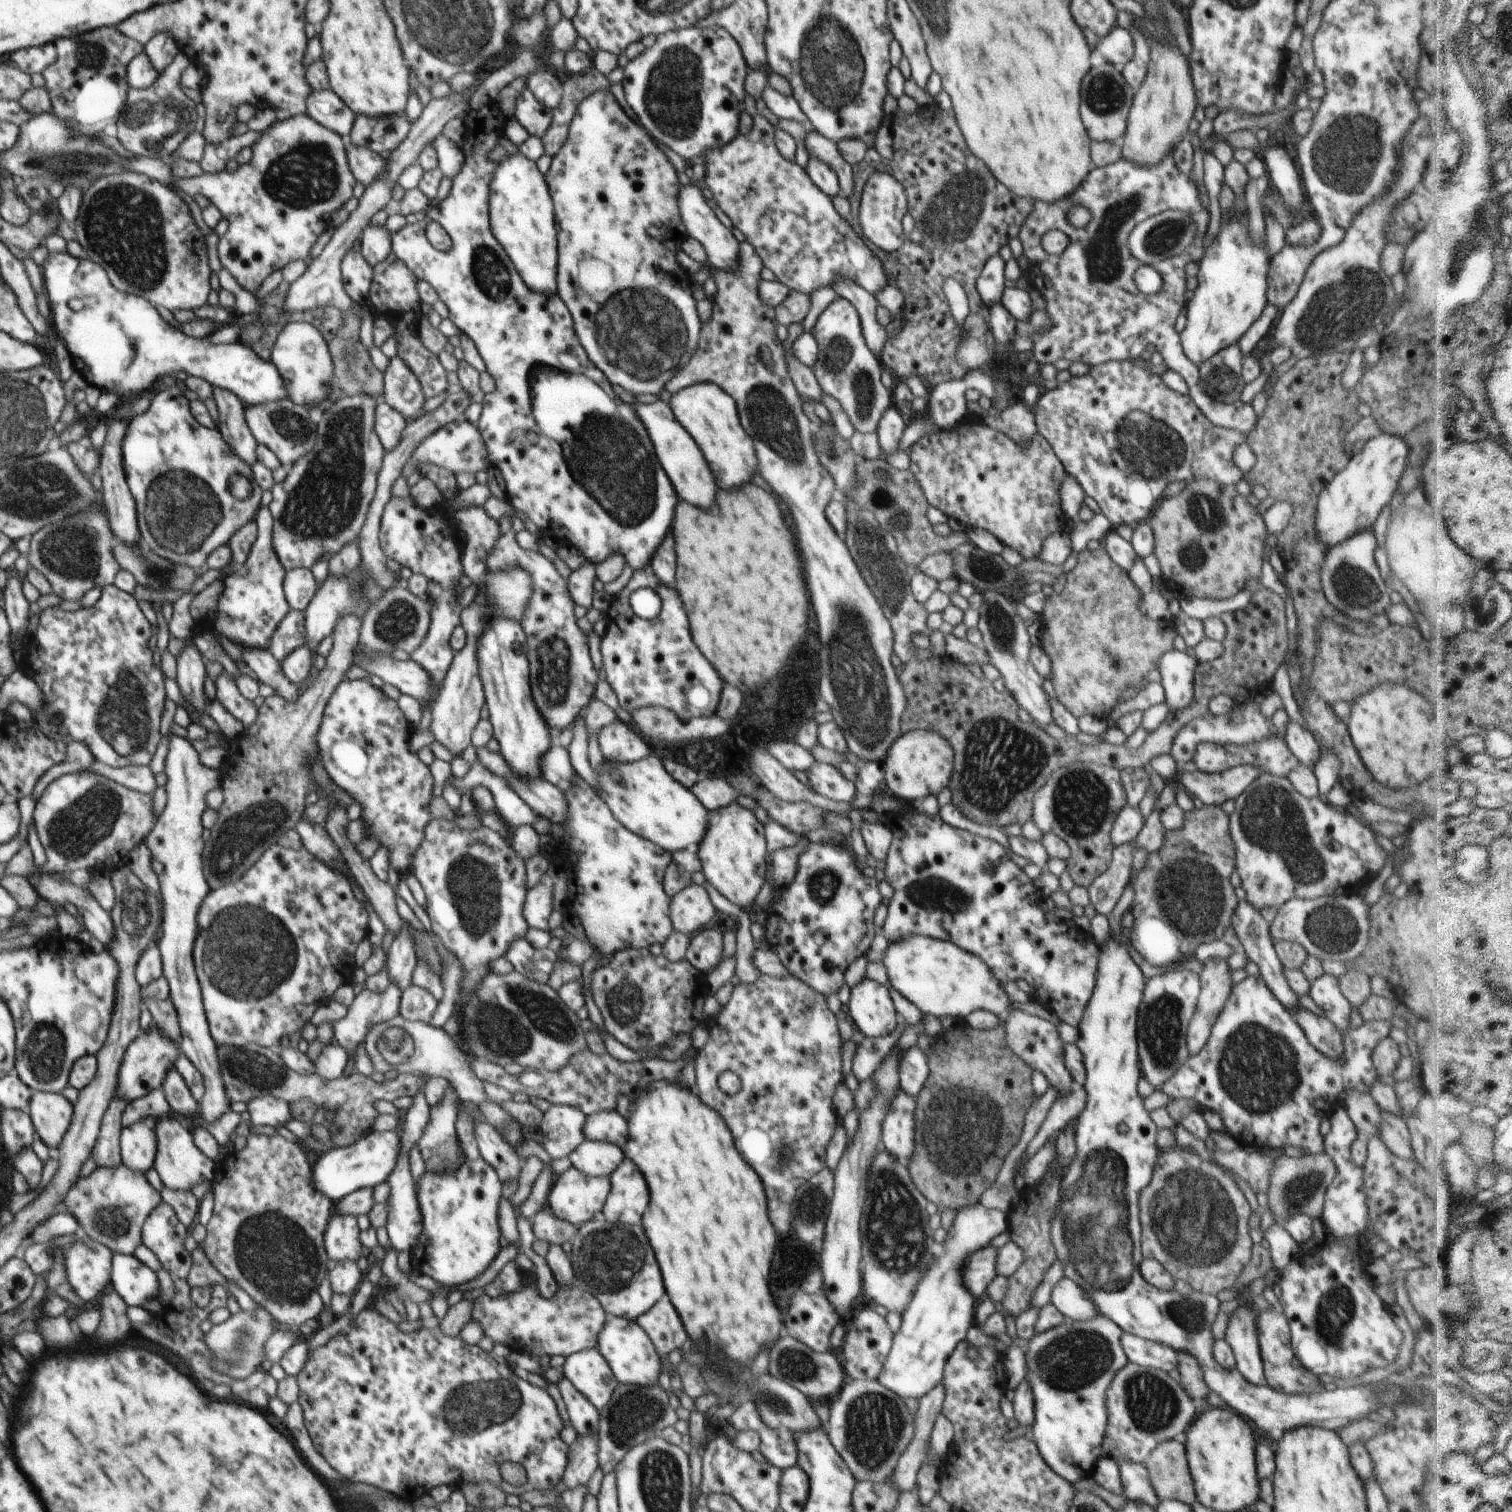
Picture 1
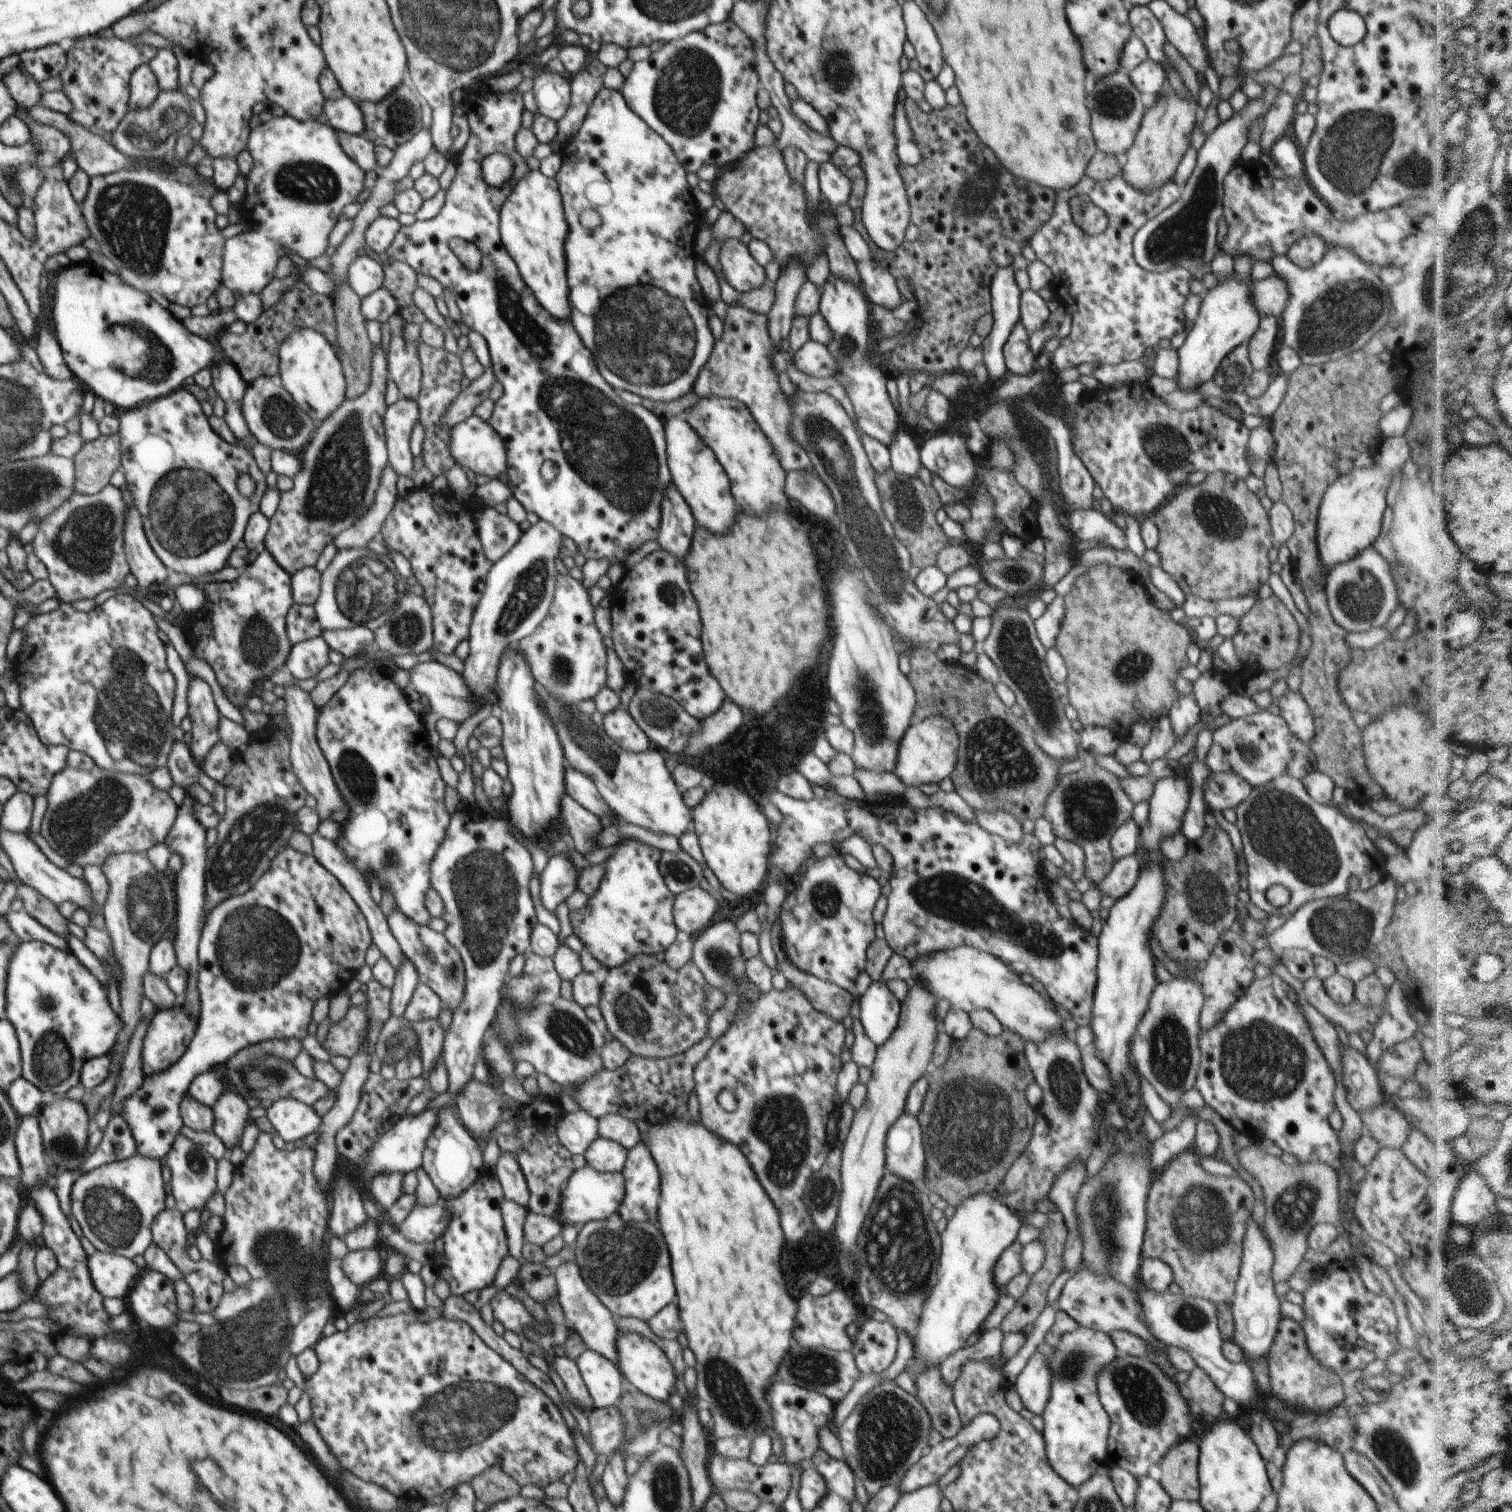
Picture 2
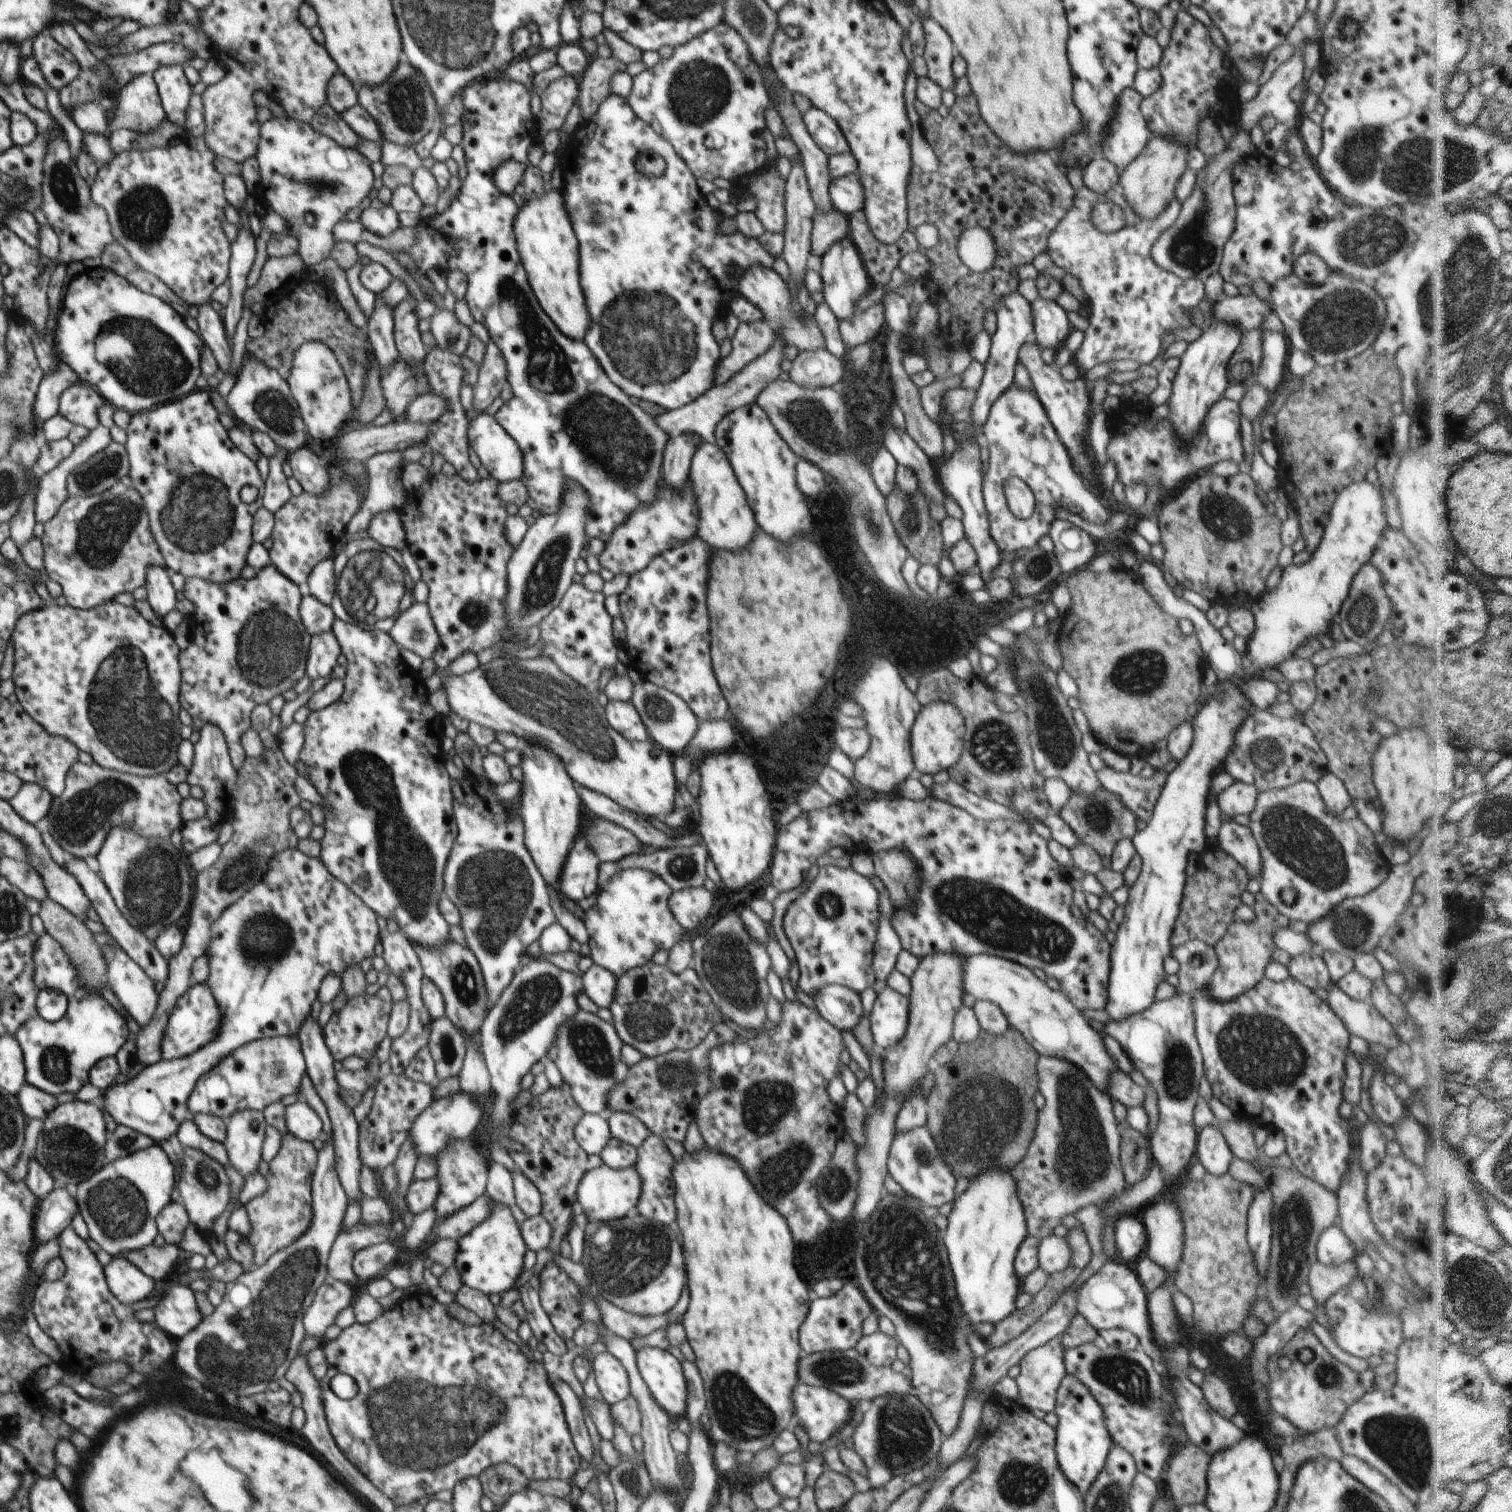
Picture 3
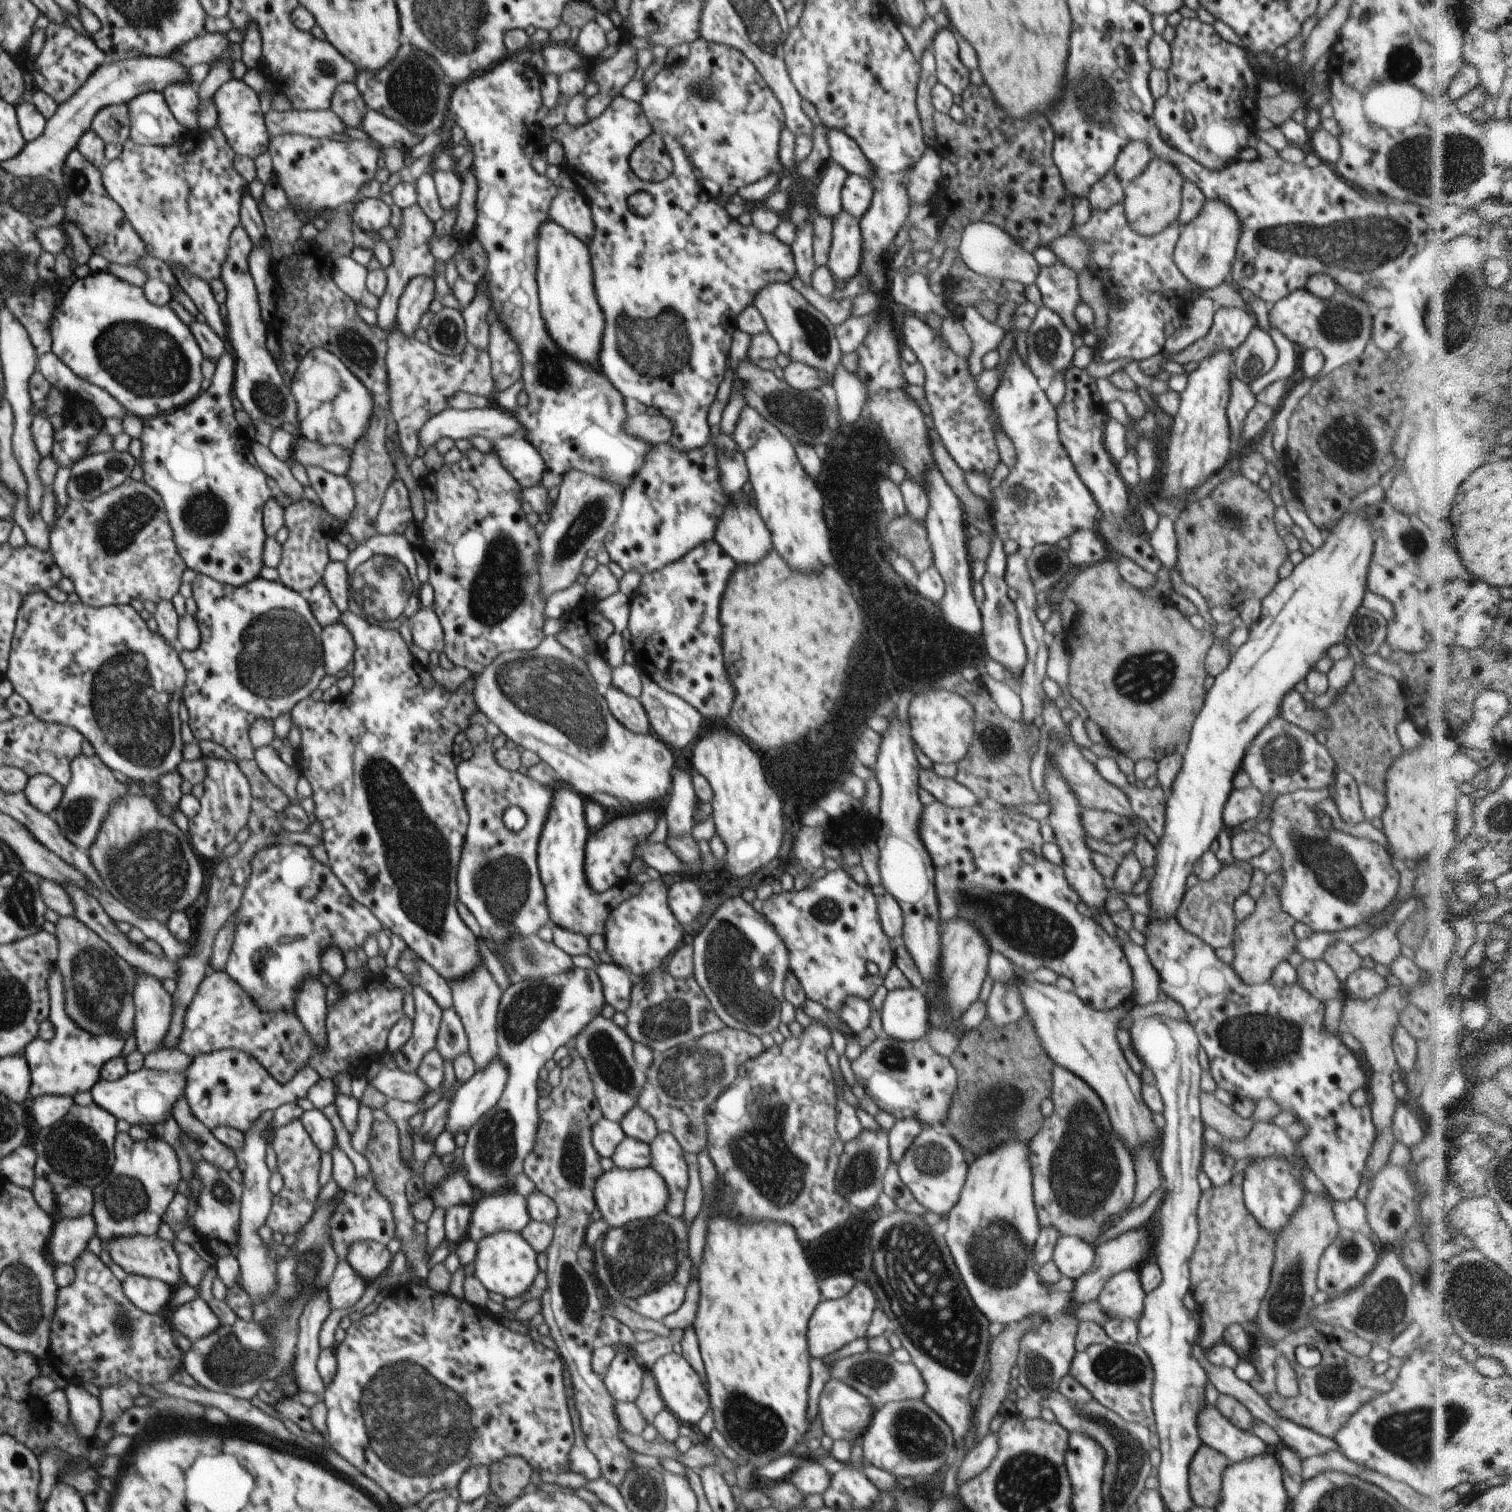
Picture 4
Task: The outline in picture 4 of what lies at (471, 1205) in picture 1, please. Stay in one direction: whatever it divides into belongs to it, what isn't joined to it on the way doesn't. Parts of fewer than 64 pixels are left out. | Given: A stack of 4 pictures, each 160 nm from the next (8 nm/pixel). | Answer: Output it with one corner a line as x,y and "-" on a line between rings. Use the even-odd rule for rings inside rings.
498,1231
477,1241
474,1275
490,1292
497,1292
505,1298
520,1298
528,1292
540,1272
536,1256
537,1252
520,1233

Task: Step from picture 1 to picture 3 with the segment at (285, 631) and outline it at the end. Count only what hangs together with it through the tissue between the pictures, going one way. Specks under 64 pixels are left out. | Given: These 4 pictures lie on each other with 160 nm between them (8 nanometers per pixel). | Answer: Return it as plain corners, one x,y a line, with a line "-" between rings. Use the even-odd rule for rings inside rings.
312,595
302,597
299,613
310,635
330,631
337,619
330,605

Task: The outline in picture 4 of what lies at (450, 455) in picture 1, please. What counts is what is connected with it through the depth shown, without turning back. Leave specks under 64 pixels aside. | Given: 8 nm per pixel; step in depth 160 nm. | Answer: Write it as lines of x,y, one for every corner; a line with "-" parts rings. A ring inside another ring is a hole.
504,437
492,444
492,452
499,456
501,463
524,489
541,484
545,462
530,441

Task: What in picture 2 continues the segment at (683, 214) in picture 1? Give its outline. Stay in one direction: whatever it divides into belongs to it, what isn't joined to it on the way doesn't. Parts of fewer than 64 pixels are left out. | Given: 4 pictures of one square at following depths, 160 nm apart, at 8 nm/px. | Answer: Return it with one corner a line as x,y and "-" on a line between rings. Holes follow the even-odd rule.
739,240
723,242
718,264
725,280
736,293
759,289
768,282
765,267
754,260
749,248

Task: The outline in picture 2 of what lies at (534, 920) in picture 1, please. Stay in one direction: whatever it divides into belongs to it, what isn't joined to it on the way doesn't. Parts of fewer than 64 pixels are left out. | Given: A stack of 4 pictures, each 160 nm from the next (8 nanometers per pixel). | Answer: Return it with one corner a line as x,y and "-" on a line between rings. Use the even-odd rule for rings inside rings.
555,854
549,857
546,868
539,878
540,896
544,907
550,912
565,902
575,890
578,890
578,873
572,860
566,854

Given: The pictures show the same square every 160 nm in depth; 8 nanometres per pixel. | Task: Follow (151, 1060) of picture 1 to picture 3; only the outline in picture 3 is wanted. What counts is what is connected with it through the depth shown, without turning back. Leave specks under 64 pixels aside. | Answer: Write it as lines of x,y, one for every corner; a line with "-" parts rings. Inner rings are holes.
194,983
194,986
180,998
178,1006
171,1012
162,1042
163,1058
166,1060
182,1059
194,1054
204,1045
210,1044
221,1031
222,1016
222,1011
211,988
206,983

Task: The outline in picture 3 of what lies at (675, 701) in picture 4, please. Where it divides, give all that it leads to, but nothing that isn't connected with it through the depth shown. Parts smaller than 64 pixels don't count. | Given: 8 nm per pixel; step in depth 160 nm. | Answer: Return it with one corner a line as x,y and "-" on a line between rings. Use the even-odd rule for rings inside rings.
636,669
630,672
636,674
636,680
633,682
634,692
630,701
641,716
650,738
665,748
673,757
680,756
692,740
693,734
698,730
699,718
677,694
638,676
639,672
636,672

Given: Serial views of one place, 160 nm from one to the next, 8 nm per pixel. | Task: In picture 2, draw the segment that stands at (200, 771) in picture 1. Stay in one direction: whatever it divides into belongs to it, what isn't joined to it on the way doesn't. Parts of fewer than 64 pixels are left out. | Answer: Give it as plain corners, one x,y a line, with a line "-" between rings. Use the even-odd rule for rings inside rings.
188,794
185,804
179,808
179,814
176,817
174,827
171,828
164,843
168,845
171,852
176,852
183,858
183,868
180,872
176,873
176,900
179,903
179,915
177,916
177,934
176,938
173,940
175,953
177,956
176,965
180,965
185,968
185,971
189,972
188,986
185,994
179,999
182,1007
186,1008
188,1012
192,1015
197,1016
199,1014
199,1008
201,1007
199,994
197,992
197,982
198,976
197,972
199,969
199,940
201,937
201,930
204,926
204,903
205,903
205,858
207,855
208,847
206,845
206,829
198,822
198,819
194,816
193,808
191,807
191,802
194,801
-
232,1088
225,1089
211,1111
214,1113
213,1133
222,1139
227,1149
238,1147
242,1133
252,1126
252,1121
248,1123
251,1108
244,1097

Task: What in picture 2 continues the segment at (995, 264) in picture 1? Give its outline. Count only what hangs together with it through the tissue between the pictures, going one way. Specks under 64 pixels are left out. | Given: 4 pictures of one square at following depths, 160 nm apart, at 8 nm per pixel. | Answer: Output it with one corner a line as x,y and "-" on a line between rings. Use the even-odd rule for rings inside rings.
1011,266
1002,267
994,273
990,283
990,292
993,324
988,336
983,338
981,349
983,350
983,363
987,368
990,380
1000,380
1000,378
1008,372
1008,368
1006,368
1006,364
1004,364
1002,348
1004,348
1004,344
1008,342
1008,336
1012,334
1012,330
1014,330
1016,324
1021,322
1020,307
1022,291
1017,286
1015,272

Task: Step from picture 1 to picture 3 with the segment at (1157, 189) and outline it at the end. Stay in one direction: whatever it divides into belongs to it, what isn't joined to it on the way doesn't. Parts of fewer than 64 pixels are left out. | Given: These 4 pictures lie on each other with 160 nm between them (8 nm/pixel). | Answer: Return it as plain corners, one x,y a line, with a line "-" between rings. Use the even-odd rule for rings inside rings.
1085,186
1078,190
1074,197
1073,207
1060,221
1060,224
1049,234
1047,253
1060,268
1073,274
1080,280
1084,292
1088,295
1091,312
1088,320
1090,327
1084,332
1085,337
1081,347
1074,353
1073,360
1082,372
1094,368
1096,364
1111,362
1113,360
1135,360
1141,364
1151,363
1158,355
1162,354
1162,336
1168,330
1187,328
1196,321
1196,308
1205,298
1205,284
1199,278
1183,279
1169,270
1160,268
1151,255
1154,243
1159,236
1169,229
1181,211
1181,202
1176,198
1169,202
1164,212
1154,220
1141,219
1128,204
1118,187
1110,189
1106,194
1098,195
-
1096,202
1113,202
1125,214
1126,224
1113,234
1104,234
1094,228
1090,219

